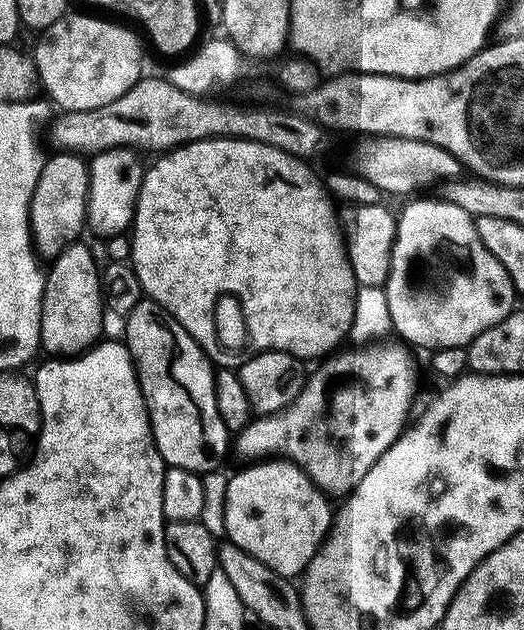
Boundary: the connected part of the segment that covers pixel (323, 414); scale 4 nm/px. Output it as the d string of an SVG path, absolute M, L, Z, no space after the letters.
M383 347L380 351L353 350L357 351L330 354L320 364L322 367L306 378L299 397L291 401L291 405L274 415L254 417L242 431L236 432L235 451L245 461L255 461L260 457L290 459L299 464L314 485L330 497L344 497L354 491L359 481L363 481L367 469L387 453L389 446L406 428L411 417L409 410L413 407L417 375L408 353L397 347Z

